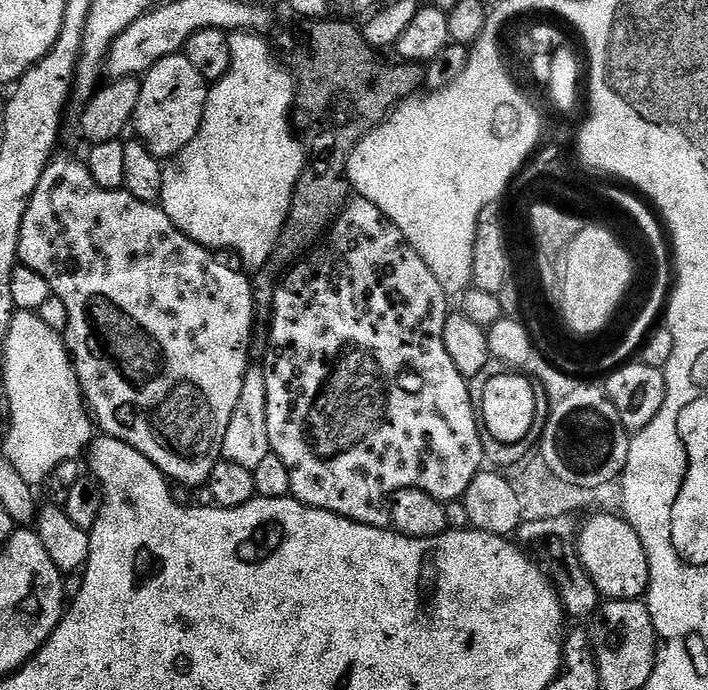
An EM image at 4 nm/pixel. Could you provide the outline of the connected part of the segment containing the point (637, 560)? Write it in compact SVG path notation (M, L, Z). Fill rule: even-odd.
M620 514L592 516L584 525L579 525L575 537L574 552L578 557L584 575L608 600L638 600L647 593L649 566L646 550L638 534ZM580 532L580 537L579 536Z

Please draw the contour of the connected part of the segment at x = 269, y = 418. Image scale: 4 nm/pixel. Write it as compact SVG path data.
M359 198L349 199L339 216L337 216L336 223L332 225L323 243L311 254L305 255L303 259L285 275L284 279L276 285L276 293L274 294L274 302L272 303L272 314L268 325L268 355L265 356L262 365L264 377L266 378L266 430L268 431L269 449L271 449L274 455L286 466L286 470L290 474L291 495L299 500L300 503L307 504L309 508L321 508L327 512L332 512L336 516L345 516L347 520L356 520L359 524L368 524L371 528L388 528L390 524L390 512L386 507L386 501L398 490L402 490L403 488L417 488L441 502L449 502L448 500L459 501L468 489L473 477L476 476L476 473L485 467L484 444L480 441L482 428L478 423L478 412L474 407L473 393L472 396L468 393L469 381L461 375L454 364L450 362L450 354L446 354L444 327L450 315L448 300L450 300L449 293L445 292L443 286L438 282L438 278L434 278L434 274L430 268L426 266L426 262L422 262L422 258L408 245L408 241L404 239L403 234L400 233L392 223L385 220L382 212L378 210L372 202Z

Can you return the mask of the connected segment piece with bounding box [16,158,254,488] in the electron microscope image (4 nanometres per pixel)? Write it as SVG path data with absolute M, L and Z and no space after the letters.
M53 159L42 174L34 194L28 200L28 209L22 218L18 250L19 263L30 270L37 271L49 284L51 295L61 300L68 311L68 331L66 343L76 368L76 377L84 390L84 399L89 405L100 404L108 400L104 408L104 424L107 435L125 439L129 434L128 424L132 427L131 443L137 445L142 455L149 456L157 464L169 481L177 485L185 484L188 488L207 485L214 466L220 463L224 451L224 435L230 426L230 418L234 418L234 410L242 398L244 376L248 373L248 351L252 348L252 307L253 281L243 276L243 271L235 272L224 264L212 260L213 253L201 244L196 244L189 236L184 236L174 222L156 204L138 202L123 190L106 190L96 187L87 163L76 160Z

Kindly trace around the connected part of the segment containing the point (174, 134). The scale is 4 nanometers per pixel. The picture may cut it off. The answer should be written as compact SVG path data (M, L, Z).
M183 54L162 58L149 72L144 73L140 80L134 129L135 135L150 154L154 154L161 162L167 162L190 146L190 142L194 142L194 134L198 134L208 101L208 90L209 85Z

